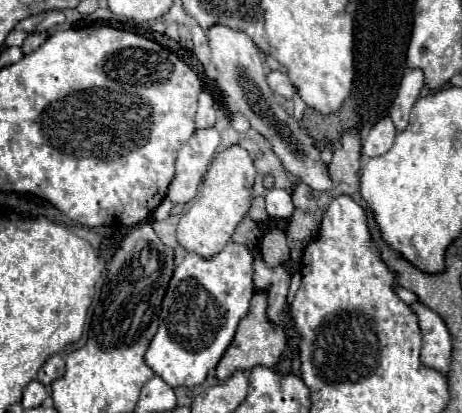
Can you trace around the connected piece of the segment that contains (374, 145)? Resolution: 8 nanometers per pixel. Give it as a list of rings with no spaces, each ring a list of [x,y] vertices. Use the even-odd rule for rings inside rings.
[[[391,118],[379,120],[379,122],[371,128],[369,136],[367,136],[365,142],[363,142],[363,154],[369,156],[369,158],[385,154],[385,152],[393,146],[395,134],[397,134],[397,132],[395,132],[395,126],[393,126]]]

